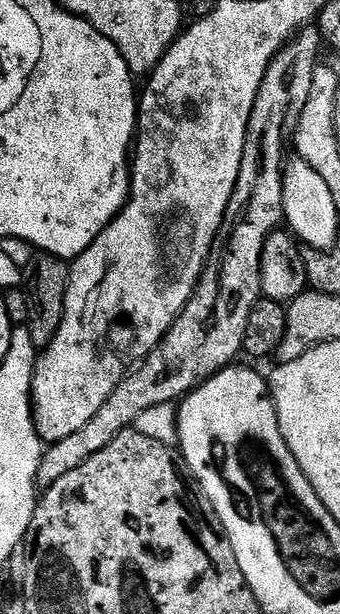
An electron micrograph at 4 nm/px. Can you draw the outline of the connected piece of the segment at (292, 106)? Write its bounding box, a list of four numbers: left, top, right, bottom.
[38,28,321,488]

